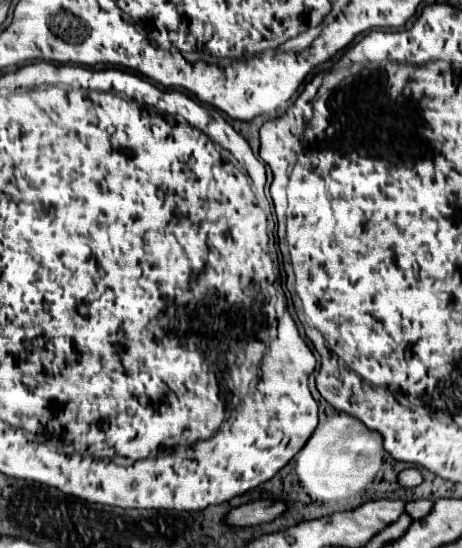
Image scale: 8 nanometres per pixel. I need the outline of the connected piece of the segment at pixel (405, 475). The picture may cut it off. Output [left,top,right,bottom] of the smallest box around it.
[399,468,423,488]

